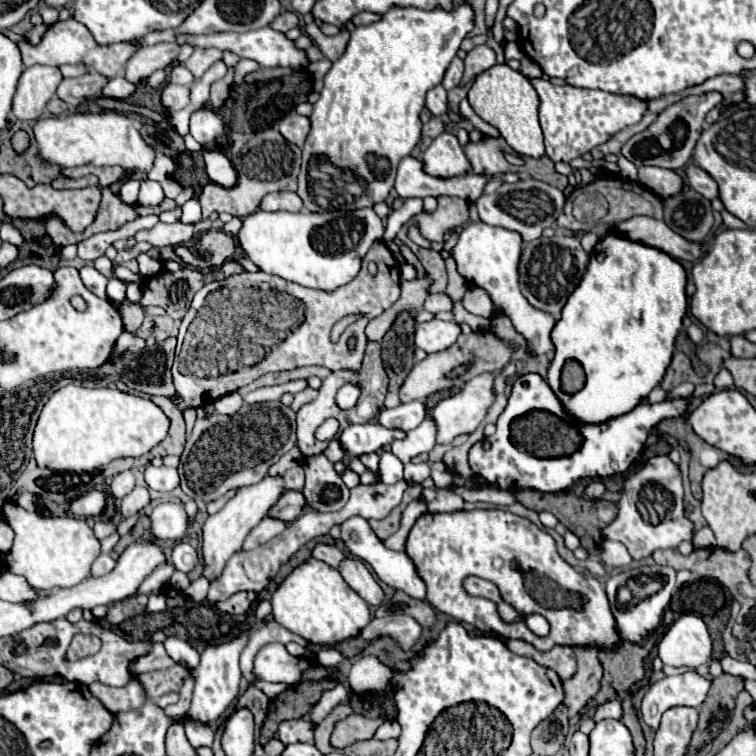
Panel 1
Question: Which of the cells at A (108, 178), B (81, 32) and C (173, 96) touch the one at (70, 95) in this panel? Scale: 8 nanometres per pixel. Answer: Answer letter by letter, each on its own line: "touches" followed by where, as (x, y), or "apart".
A: apart
B: touches (99, 73)
C: apart

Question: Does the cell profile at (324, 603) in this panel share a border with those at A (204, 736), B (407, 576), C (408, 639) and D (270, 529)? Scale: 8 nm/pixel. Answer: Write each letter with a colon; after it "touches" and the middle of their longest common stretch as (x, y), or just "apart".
A: apart
B: apart
C: touches (364, 627)
D: apart

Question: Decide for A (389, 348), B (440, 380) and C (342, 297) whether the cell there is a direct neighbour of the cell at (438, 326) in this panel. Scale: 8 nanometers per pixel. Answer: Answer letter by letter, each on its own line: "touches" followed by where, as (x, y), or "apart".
A: touches (414, 335)
B: touches (446, 348)
C: apart

